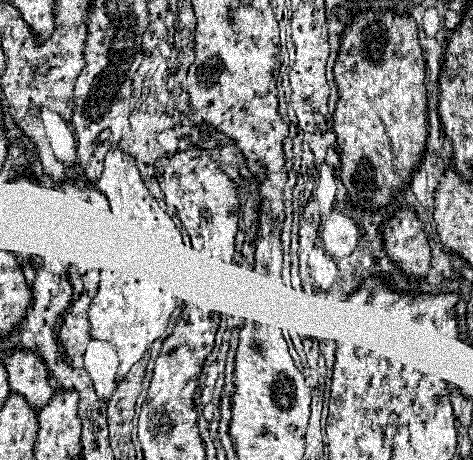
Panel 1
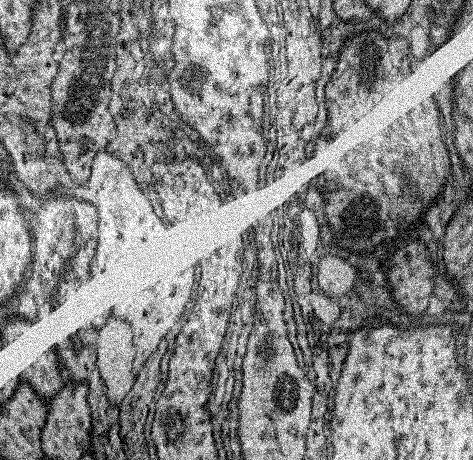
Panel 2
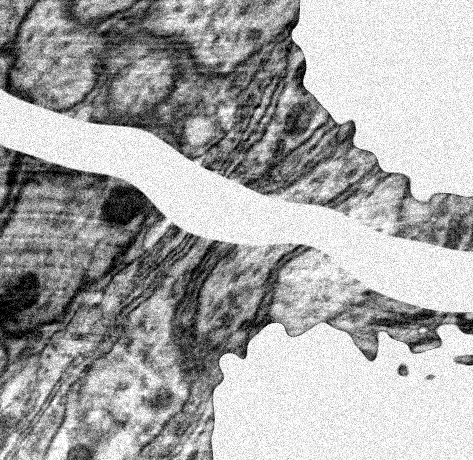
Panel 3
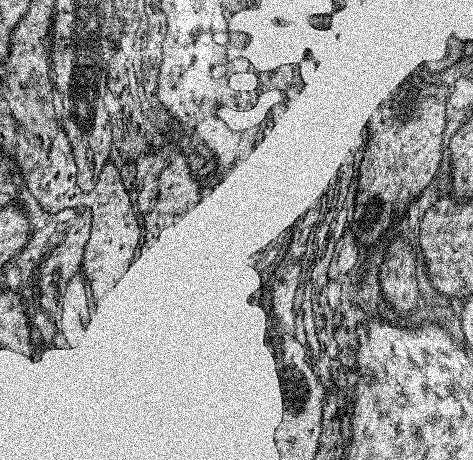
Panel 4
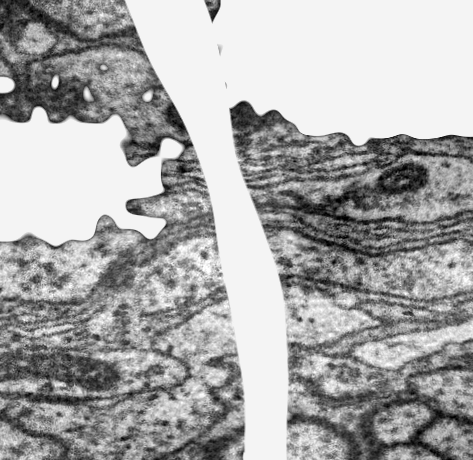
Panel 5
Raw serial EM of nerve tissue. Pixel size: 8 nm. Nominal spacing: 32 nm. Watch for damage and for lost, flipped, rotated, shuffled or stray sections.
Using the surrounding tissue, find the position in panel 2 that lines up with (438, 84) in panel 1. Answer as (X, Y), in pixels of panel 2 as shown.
(452, 120)

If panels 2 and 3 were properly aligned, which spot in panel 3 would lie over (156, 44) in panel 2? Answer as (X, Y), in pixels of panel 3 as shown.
(169, 443)

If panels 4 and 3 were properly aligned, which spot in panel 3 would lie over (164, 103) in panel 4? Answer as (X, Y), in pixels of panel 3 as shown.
(185, 387)

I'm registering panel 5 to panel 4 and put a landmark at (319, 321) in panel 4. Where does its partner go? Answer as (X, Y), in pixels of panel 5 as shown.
(348, 150)

